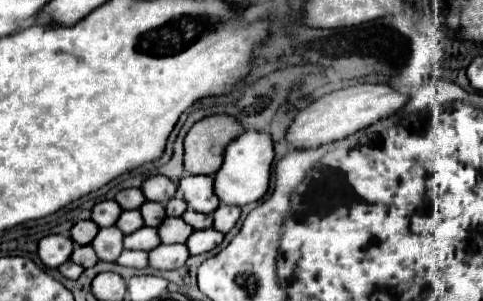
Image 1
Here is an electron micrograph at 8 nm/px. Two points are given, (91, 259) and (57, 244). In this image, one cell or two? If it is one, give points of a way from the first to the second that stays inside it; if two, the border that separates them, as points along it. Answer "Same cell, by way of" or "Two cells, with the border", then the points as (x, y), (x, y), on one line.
Two cells, with the border (70, 260), (71, 253), (73, 253), (76, 245)

